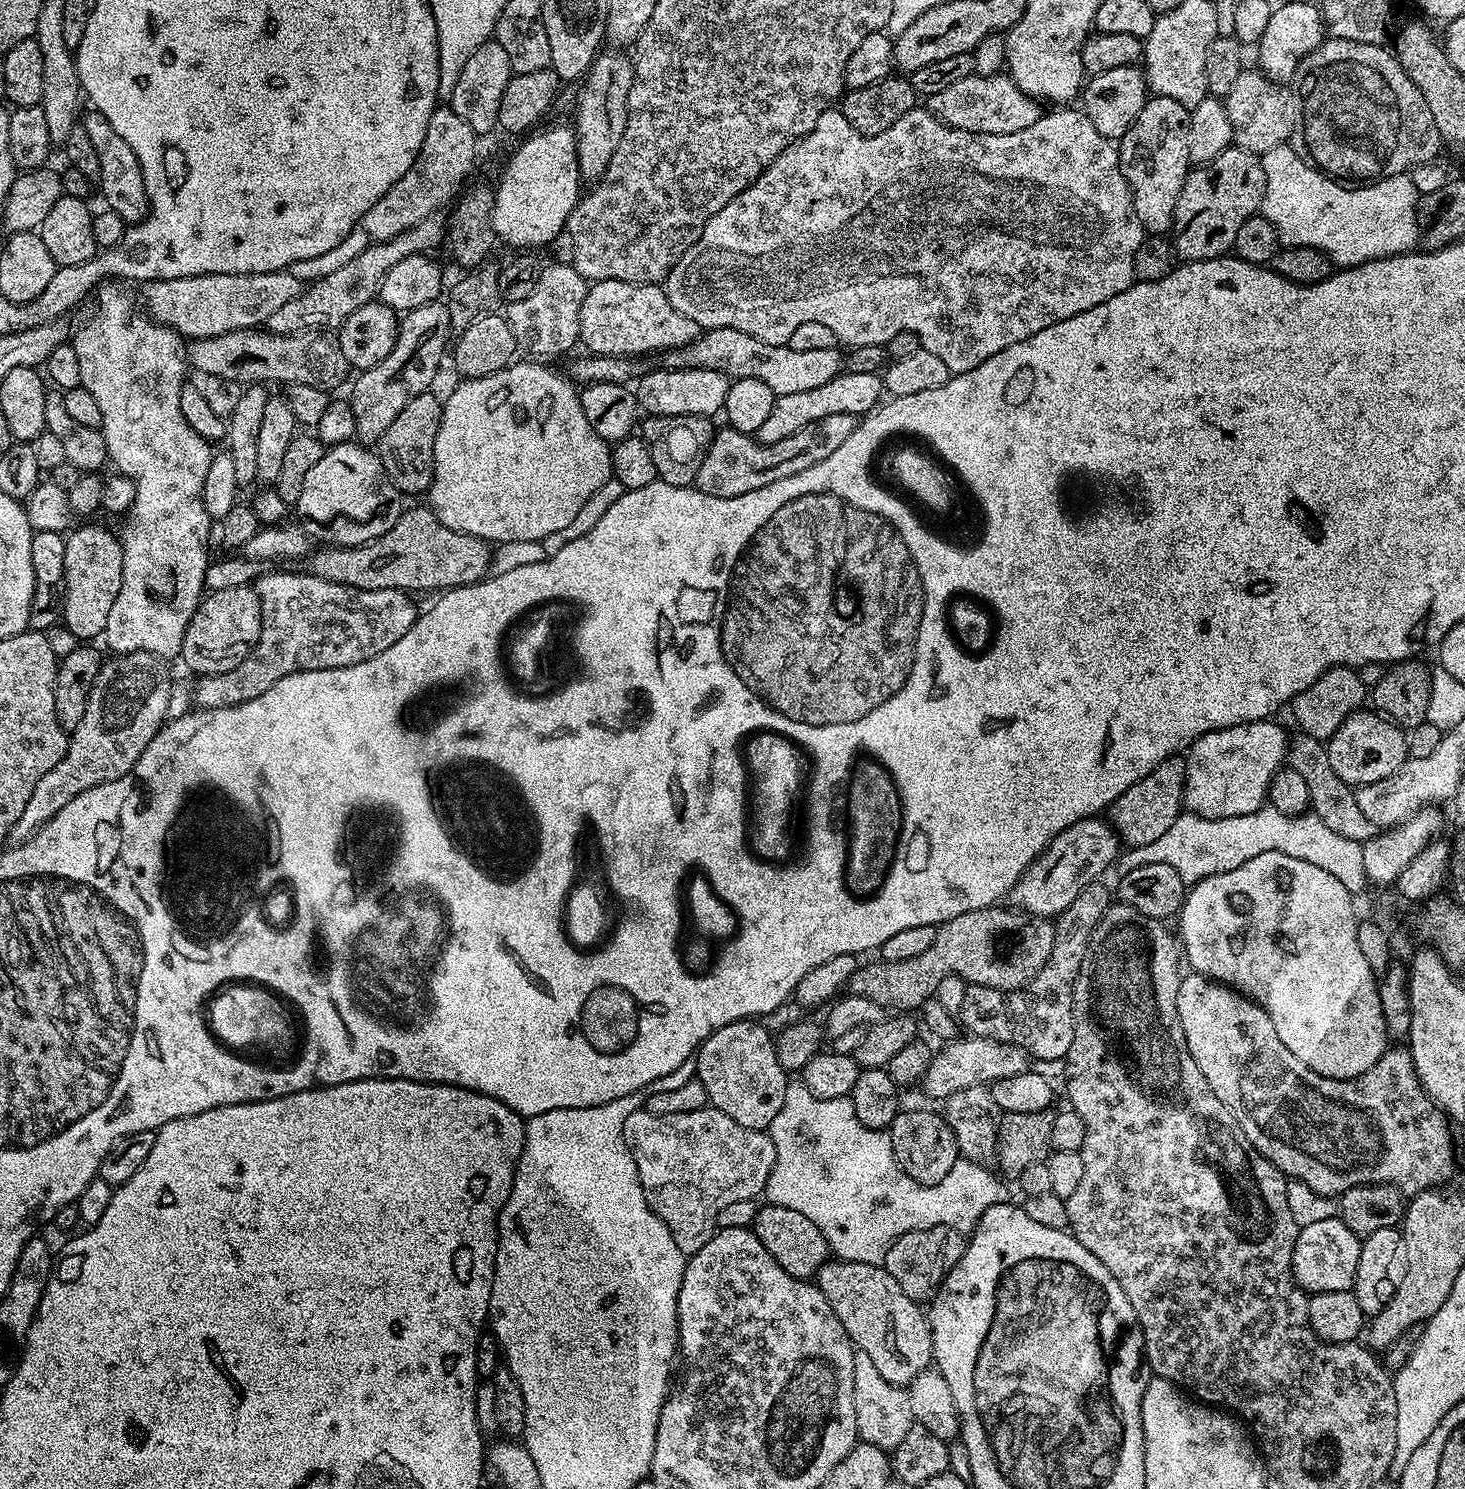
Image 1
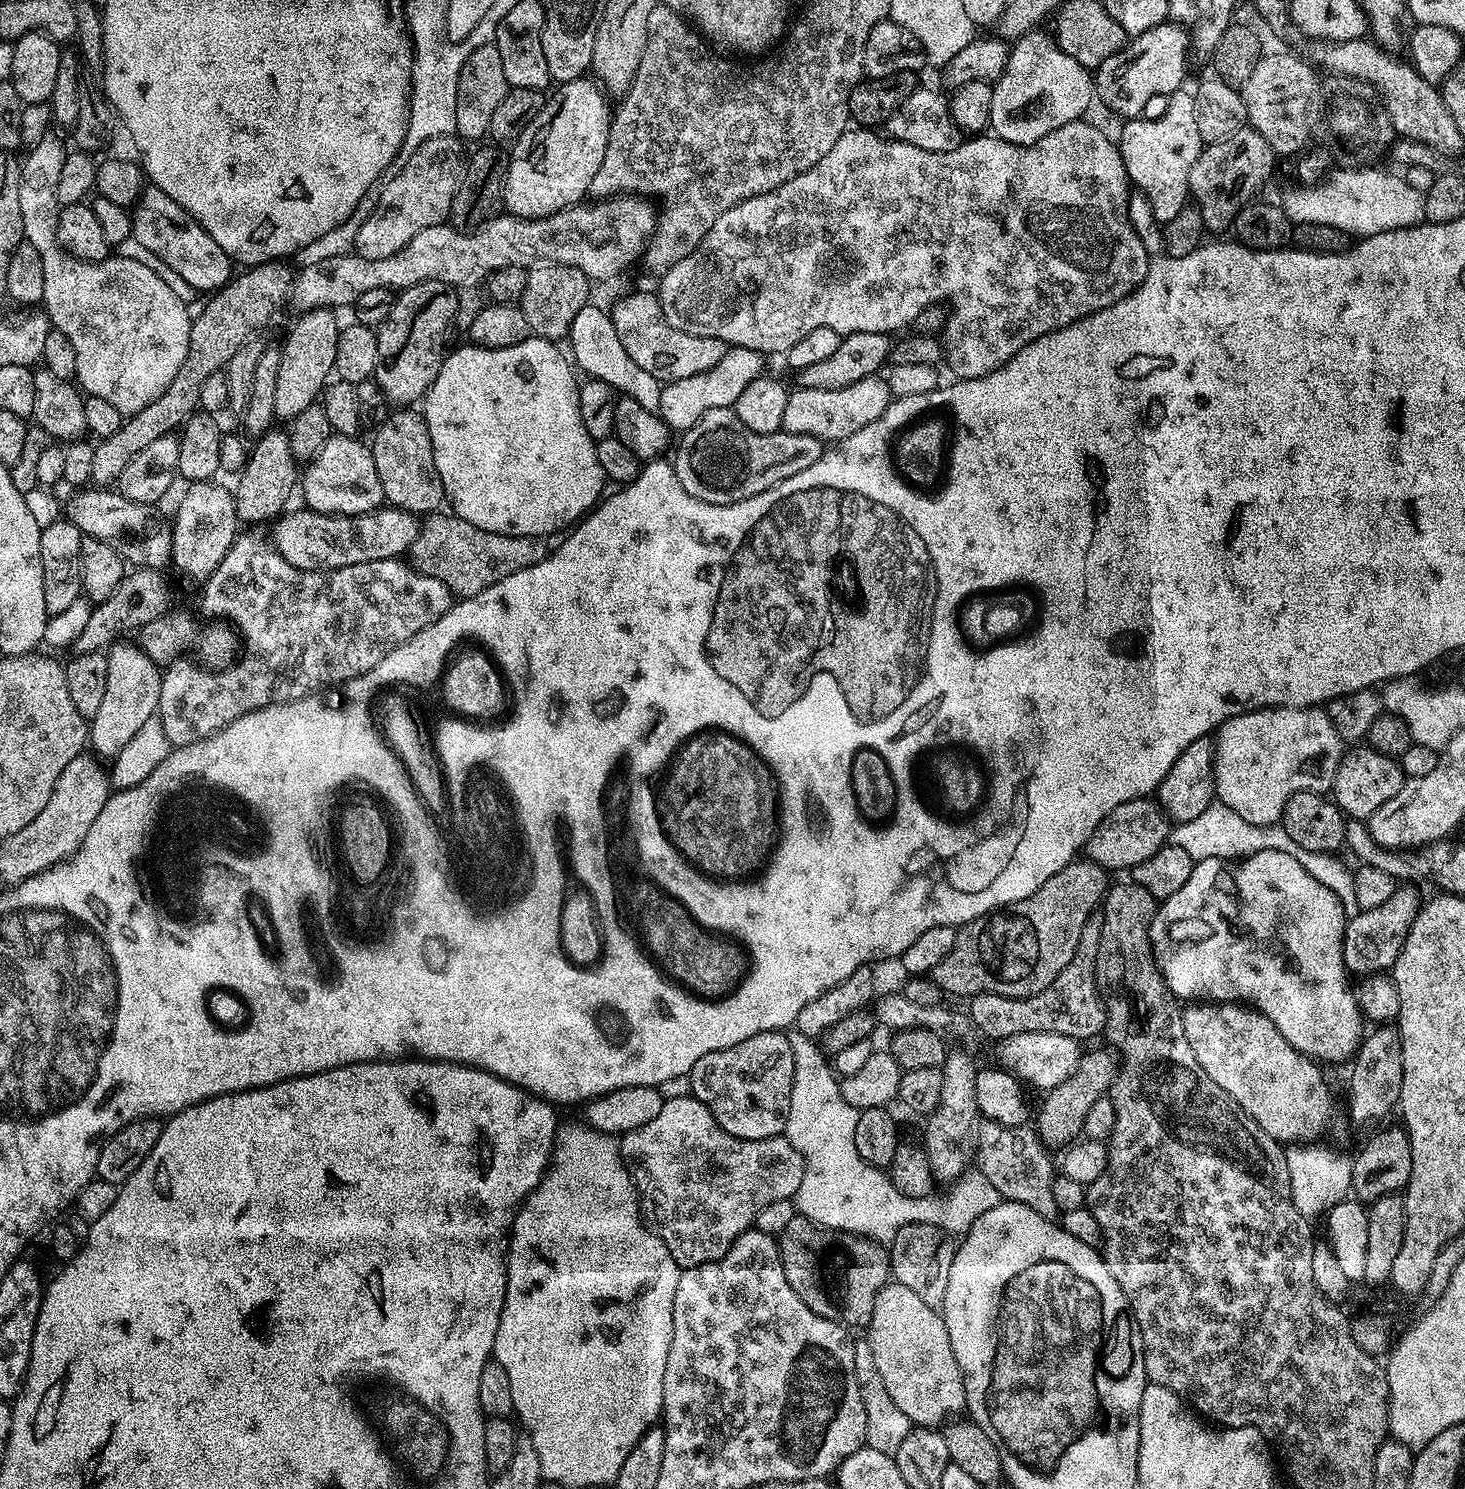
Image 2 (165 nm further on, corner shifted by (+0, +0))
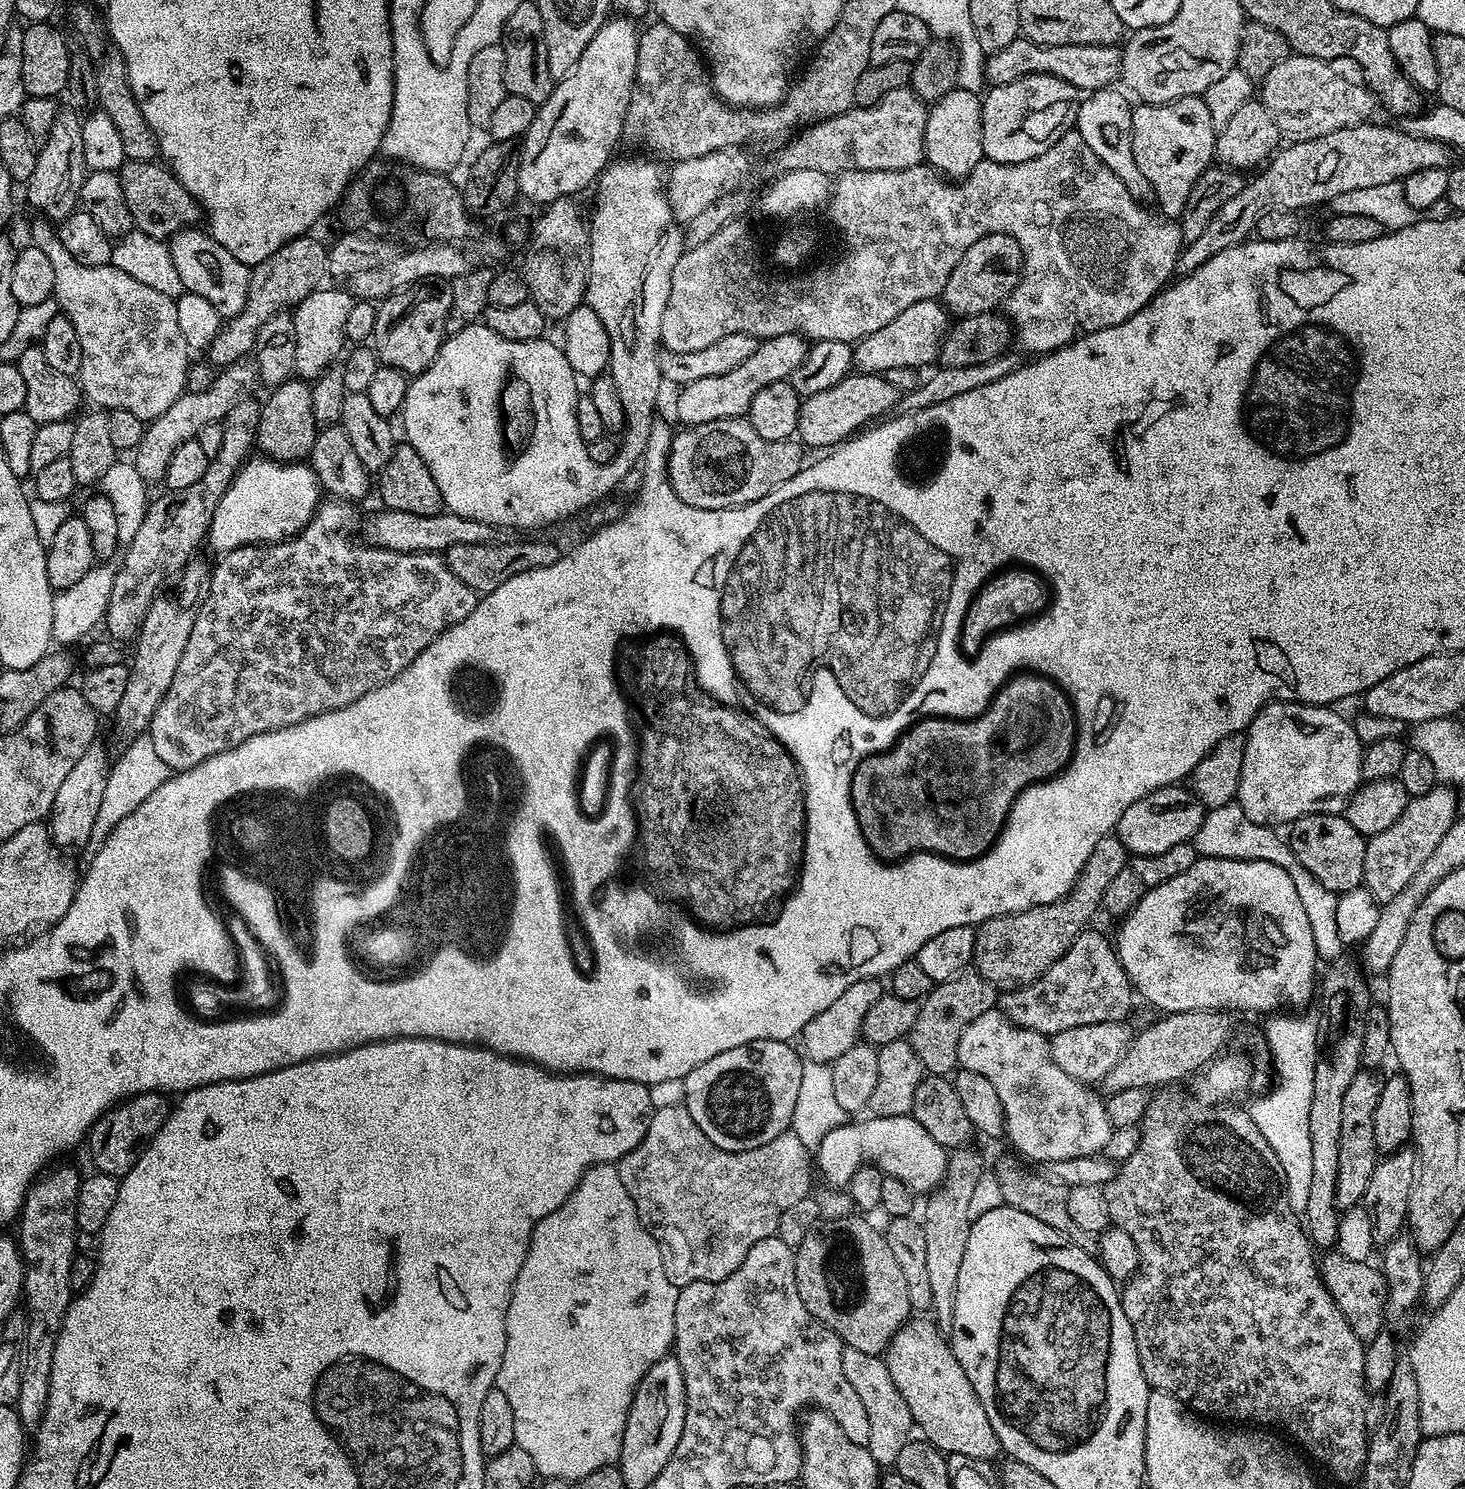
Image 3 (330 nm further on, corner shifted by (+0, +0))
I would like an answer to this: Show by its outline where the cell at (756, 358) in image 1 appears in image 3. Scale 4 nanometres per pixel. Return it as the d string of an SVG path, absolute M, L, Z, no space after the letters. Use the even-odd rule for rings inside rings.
M939 299L914 302L914 306L906 306L906 310L902 310L902 314L898 314L898 318L894 318L894 322L886 322L886 326L882 326L882 330L874 330L874 334L855 341L852 363L864 374L883 374L895 367L920 370L923 364L928 364L931 360L933 363L939 357L940 344L944 340L944 335L948 333L949 327L949 313L945 311L945 307Z

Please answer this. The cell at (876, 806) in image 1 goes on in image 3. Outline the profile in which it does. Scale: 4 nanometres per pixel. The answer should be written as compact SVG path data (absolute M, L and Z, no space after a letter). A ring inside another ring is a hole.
M1039 674L1013 675L979 716L949 719L945 744L932 741L936 736L932 724L913 724L892 747L860 760L852 775L861 829L873 845L888 848L892 858L913 851L912 820L916 820L920 800L912 800L912 796L920 796L924 788L924 800L928 800L924 822L930 829L924 844L928 844L928 852L950 854L951 859L961 862L977 860L996 844L1017 798L1031 784L1043 784L1060 775L1076 749L1076 709L1060 685ZM943 748L948 751L952 773L932 772L927 781L930 786L926 786L919 760L932 751L933 758L940 760Z

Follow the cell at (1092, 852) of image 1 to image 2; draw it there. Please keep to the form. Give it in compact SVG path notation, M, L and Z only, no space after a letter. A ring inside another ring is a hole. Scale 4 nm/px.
M1148 798L1131 800L1114 806L1114 810L1110 810L1106 818L1102 818L1094 834L1090 834L1086 845L1086 856L1105 870L1111 868L1131 870L1138 866L1138 862L1146 862L1150 854L1158 854L1158 850L1169 843L1169 840L1170 821L1159 803Z

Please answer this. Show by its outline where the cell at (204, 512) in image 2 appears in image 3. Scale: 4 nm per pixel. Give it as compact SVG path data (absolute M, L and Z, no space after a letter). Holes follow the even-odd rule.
M195 564L183 573L185 576L180 584L180 592L173 596L157 596L135 637L136 649L132 652L132 660L130 659L126 694L122 694L122 702L118 702L118 710L114 713L116 732L121 736L121 741L135 740L147 733L148 727L152 725L154 710L158 710L162 698L166 698L166 690L170 690L170 682L174 682L174 670L178 670L178 662L182 662L185 639L190 630L194 630L197 605L205 595L210 579L209 569Z

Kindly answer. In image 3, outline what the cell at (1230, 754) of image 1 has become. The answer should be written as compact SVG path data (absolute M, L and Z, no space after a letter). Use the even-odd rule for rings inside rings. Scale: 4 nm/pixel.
M1278 700L1265 704L1246 729L1246 750L1242 758L1242 778L1238 782L1235 803L1255 824L1269 826L1291 825L1292 821L1311 812L1343 813L1348 797L1362 783L1362 758L1365 745L1361 744L1353 721L1336 713L1332 706L1298 704L1294 700Z

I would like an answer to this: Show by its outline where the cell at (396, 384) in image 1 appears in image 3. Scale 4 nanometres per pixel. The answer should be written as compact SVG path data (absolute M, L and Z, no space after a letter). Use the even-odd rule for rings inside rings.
M421 282L403 288L377 307L371 347L381 364L397 368L409 378L419 376L434 362L446 339L450 294L440 282Z

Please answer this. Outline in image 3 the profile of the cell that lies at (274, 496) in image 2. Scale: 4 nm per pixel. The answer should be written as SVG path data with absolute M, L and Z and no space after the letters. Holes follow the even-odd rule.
M299 378L287 380L285 384L280 384L277 388L271 389L267 393L268 401L265 399L260 405L260 421L256 427L257 449L261 448L265 457L279 460L281 462L300 462L311 457L312 447L316 441L318 425L314 418L314 406L312 405L312 385L309 381Z

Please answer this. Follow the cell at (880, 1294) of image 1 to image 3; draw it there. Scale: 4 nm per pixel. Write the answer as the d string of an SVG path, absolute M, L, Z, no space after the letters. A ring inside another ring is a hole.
M928 1318L909 1319L883 1353L898 1394L910 1406L913 1425L923 1439L947 1455L974 1460L1001 1455L998 1434L994 1434L994 1426L990 1426L990 1418L986 1418L986 1410L982 1410L982 1402L978 1402L978 1394L974 1394L974 1386L966 1378L966 1370L952 1353L951 1343L931 1319L924 1319Z

